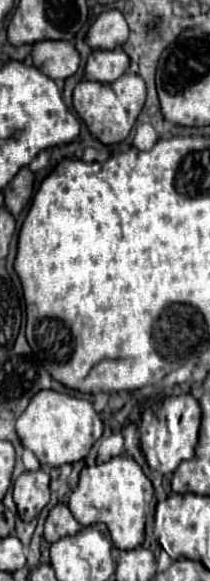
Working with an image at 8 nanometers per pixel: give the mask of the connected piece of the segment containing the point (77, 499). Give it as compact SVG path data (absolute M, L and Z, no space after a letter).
M121 454L121 456L111 458L109 462L95 464L95 466L85 466L81 470L79 486L69 496L69 510L73 512L75 520L81 526L91 526L95 522L103 522L109 528L113 546L121 548L121 550L131 550L131 546L143 544L143 538L145 538L145 510L147 510L147 504L151 502L151 498L153 498L153 486L149 482L149 478L143 474L141 466L131 456Z

